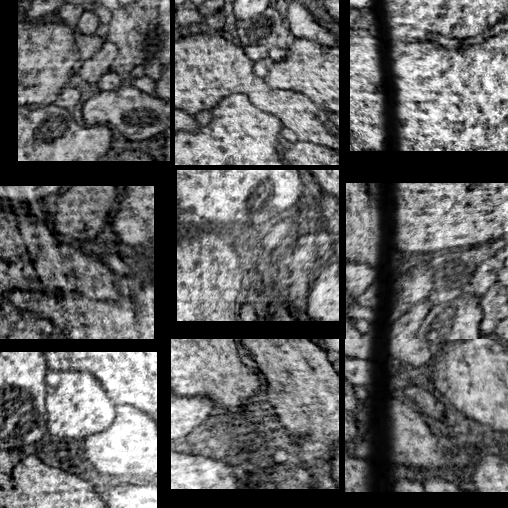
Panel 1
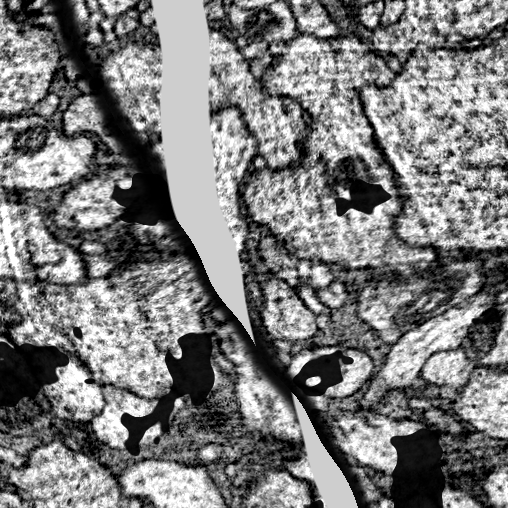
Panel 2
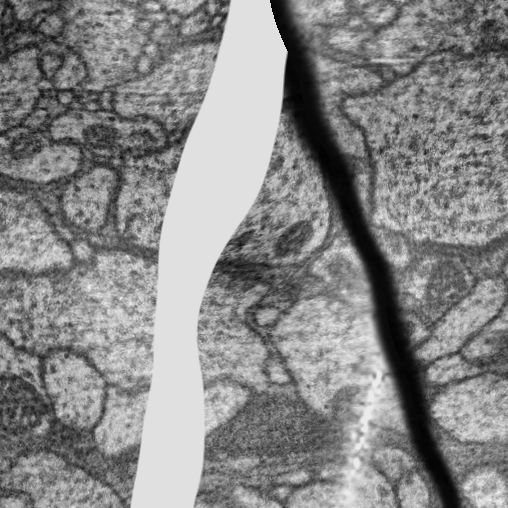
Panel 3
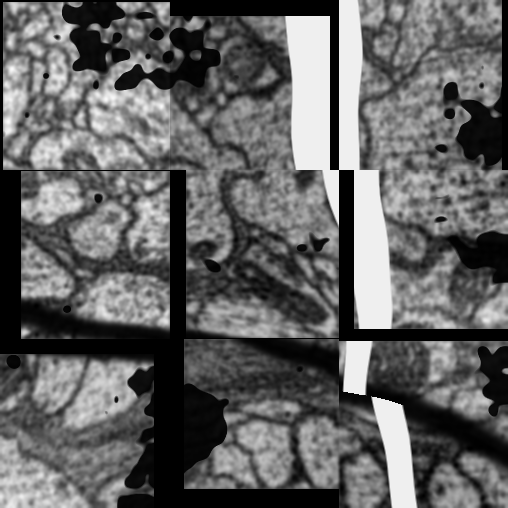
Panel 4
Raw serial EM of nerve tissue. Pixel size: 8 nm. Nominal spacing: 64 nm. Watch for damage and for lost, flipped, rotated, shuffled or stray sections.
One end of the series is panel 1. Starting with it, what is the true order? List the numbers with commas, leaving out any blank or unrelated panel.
1, 2, 3, 4

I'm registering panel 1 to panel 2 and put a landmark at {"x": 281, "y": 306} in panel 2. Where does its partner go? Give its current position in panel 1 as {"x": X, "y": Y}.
{"x": 321, "y": 280}

